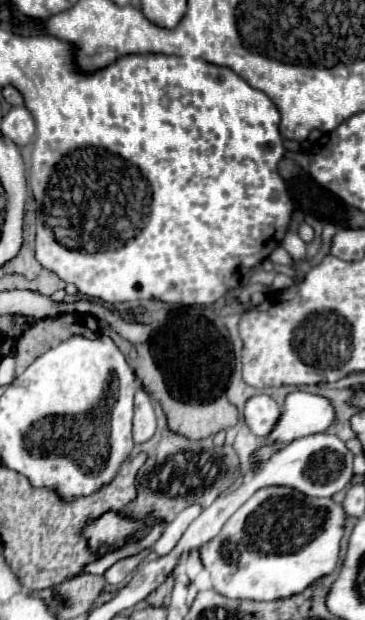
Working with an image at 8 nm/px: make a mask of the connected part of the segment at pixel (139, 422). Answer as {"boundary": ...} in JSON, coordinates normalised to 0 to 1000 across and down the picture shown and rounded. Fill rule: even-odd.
{"boundary":[[[381,629],[370,635],[370,668],[364,668],[364,710],[397,713],[425,697],[425,668],[419,668],[419,648],[414,642]]]}

